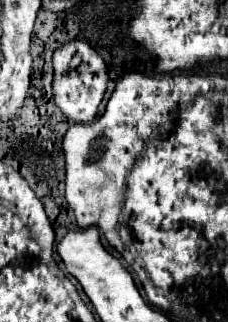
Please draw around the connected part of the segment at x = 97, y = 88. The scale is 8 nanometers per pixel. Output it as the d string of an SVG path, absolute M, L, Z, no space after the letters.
M69 41L53 55L53 103L73 123L91 123L107 89L107 65L83 41Z

